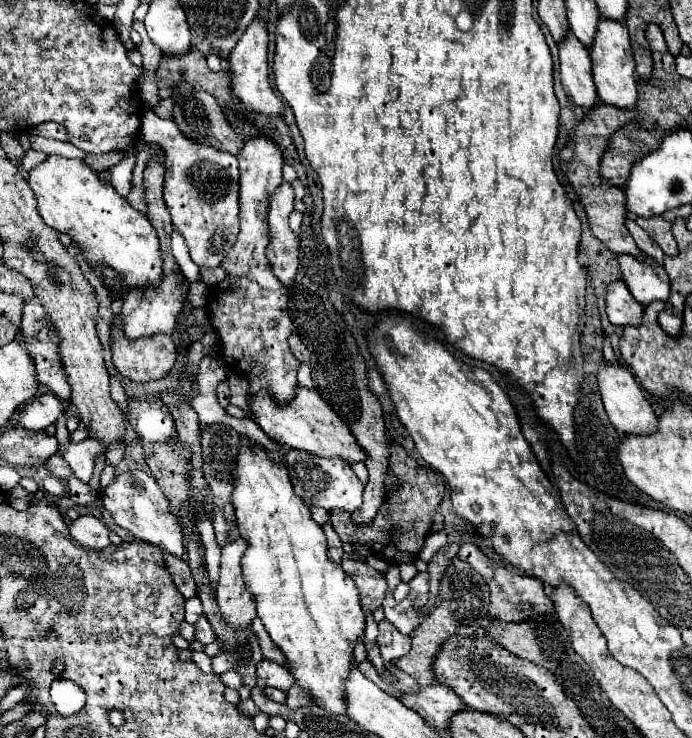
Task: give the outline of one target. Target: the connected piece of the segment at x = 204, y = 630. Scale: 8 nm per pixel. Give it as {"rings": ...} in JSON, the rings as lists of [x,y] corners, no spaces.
{"rings":[[[202,616],[202,618],[194,624],[194,628],[196,628],[194,640],[198,640],[200,644],[210,644],[210,642],[216,640],[216,636],[214,636],[214,632],[212,632],[212,626],[210,626],[210,622],[206,620],[206,616]]]}

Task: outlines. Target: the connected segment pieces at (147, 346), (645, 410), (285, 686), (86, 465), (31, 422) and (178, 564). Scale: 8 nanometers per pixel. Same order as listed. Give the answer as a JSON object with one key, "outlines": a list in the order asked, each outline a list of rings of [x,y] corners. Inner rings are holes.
{"outlines":[[[[116,316],[116,324],[112,326],[112,360],[114,360],[116,370],[134,382],[162,380],[176,362],[176,344],[172,342],[170,336],[160,336],[160,334],[132,342],[124,336],[120,316]]],[[[606,360],[598,366],[598,388],[604,402],[604,410],[616,430],[622,434],[650,434],[656,428],[656,414],[650,406],[650,402],[644,398],[640,386],[636,384],[630,370],[626,370],[622,364],[610,364]]],[[[262,658],[256,664],[256,674],[258,674],[258,678],[262,678],[266,682],[266,686],[272,686],[272,688],[278,688],[278,690],[284,690],[284,692],[288,692],[294,684],[292,674],[286,668],[278,666],[274,660],[268,660],[268,658]]],[[[90,436],[82,442],[70,442],[70,446],[66,446],[64,450],[64,460],[68,462],[68,466],[72,468],[72,472],[82,480],[82,482],[90,482],[92,478],[92,470],[94,470],[94,460],[106,452],[106,444],[100,442],[98,438]]],[[[48,392],[44,396],[38,396],[24,408],[20,426],[36,432],[44,430],[46,426],[54,424],[64,412],[68,412],[68,408],[70,408],[70,402],[62,402],[56,398],[56,394]]],[[[162,552],[162,554],[164,554],[166,570],[170,572],[176,588],[182,592],[184,598],[194,598],[194,596],[196,596],[196,582],[194,582],[194,578],[192,578],[190,566],[188,566],[182,558],[170,556],[170,552]]]]}

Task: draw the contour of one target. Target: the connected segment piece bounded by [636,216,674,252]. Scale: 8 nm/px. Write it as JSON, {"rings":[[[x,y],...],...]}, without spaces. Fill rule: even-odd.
{"rings":[[[666,216],[636,218],[636,222],[638,222],[638,226],[642,226],[664,248],[664,252],[670,252],[668,248],[674,244],[674,236],[672,236],[672,222],[666,220]]]}

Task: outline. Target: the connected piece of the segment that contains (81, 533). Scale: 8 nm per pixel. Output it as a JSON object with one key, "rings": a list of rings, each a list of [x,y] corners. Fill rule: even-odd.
{"rings":[[[80,516],[68,528],[72,538],[80,546],[86,546],[92,550],[104,550],[106,546],[110,546],[108,528],[94,516]]]}

